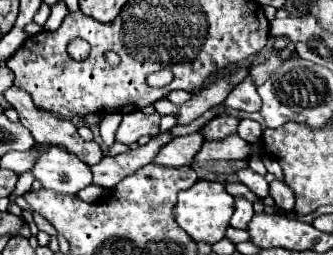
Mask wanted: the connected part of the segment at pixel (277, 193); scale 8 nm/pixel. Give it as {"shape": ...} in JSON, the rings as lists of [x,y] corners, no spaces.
{"shape":[[[279,180],[269,182],[269,196],[275,200],[277,206],[281,206],[287,212],[293,210],[293,206],[295,206],[295,194],[285,182],[279,182]]]}

